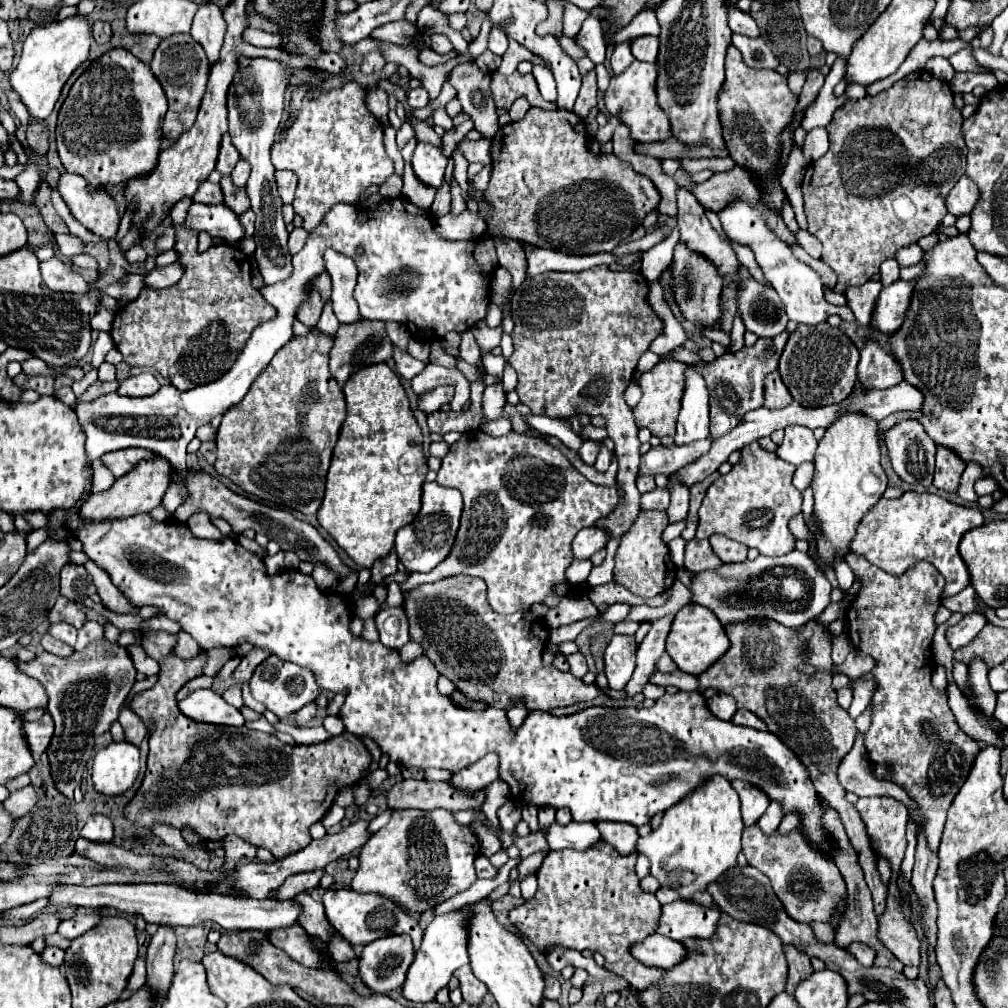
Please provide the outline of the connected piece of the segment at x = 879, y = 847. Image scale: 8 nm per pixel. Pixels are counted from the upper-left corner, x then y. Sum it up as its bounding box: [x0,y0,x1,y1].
[854,796,906,876]

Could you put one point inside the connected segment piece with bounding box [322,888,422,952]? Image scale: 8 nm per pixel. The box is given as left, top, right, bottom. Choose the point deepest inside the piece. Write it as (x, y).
(361, 918)

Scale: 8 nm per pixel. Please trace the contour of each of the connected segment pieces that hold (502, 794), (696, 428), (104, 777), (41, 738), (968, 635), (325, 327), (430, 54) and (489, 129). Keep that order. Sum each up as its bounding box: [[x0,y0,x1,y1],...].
[[481,779,511,830],[674,368,708,444],[92,742,140,796],[24,712,54,762],[946,612,988,650],[318,300,340,336],[418,48,458,66],[446,62,500,138]]

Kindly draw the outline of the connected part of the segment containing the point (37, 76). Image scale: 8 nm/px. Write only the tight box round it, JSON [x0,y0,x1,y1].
[8,18,90,120]

